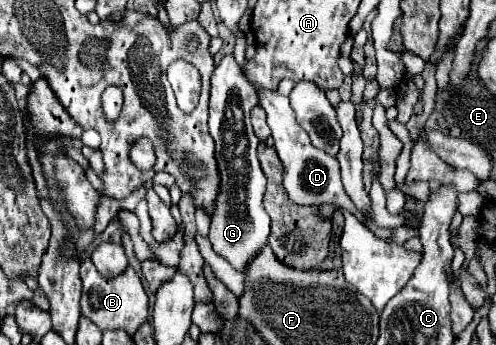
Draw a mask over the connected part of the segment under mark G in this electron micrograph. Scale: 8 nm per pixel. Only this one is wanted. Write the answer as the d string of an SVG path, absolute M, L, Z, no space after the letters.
M223 56L211 76L209 98L209 134L215 140L217 170L219 170L219 194L213 204L209 242L213 250L223 256L235 270L245 272L253 256L257 256L269 236L269 216L263 210L265 174L257 160L259 138L253 132L249 112L257 106L257 92L243 76L233 56Z

